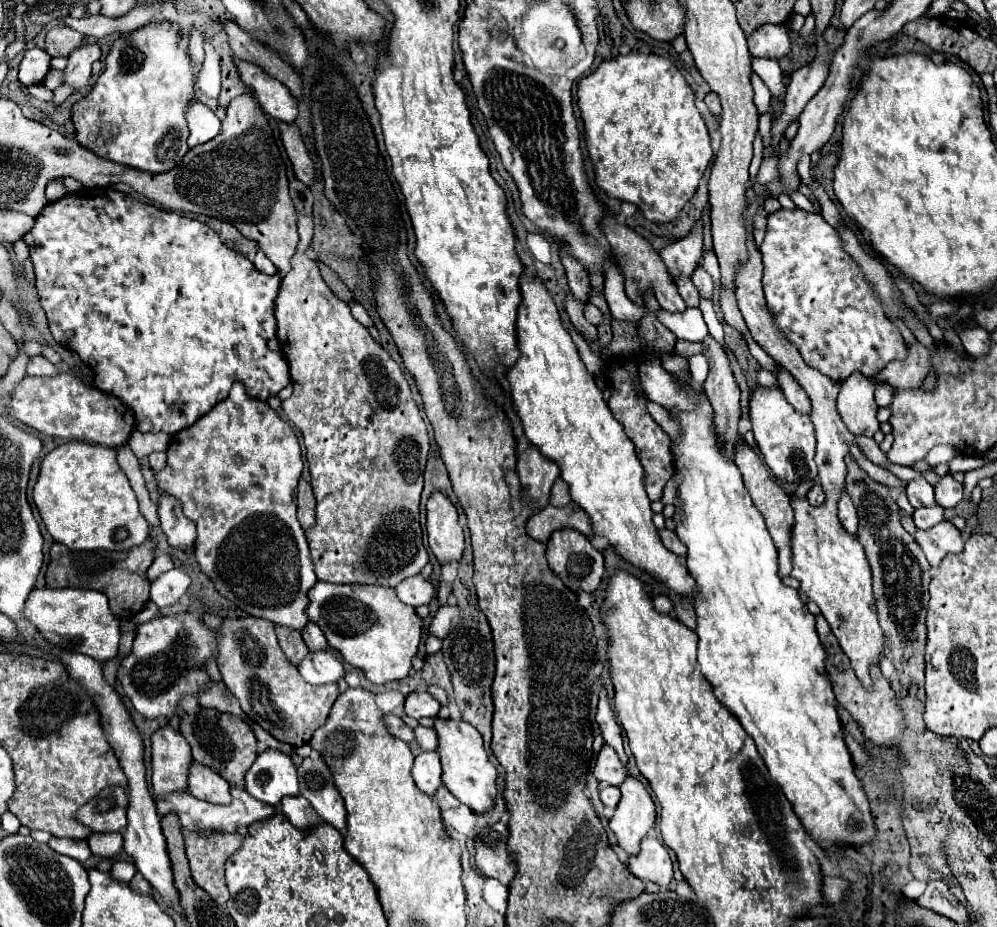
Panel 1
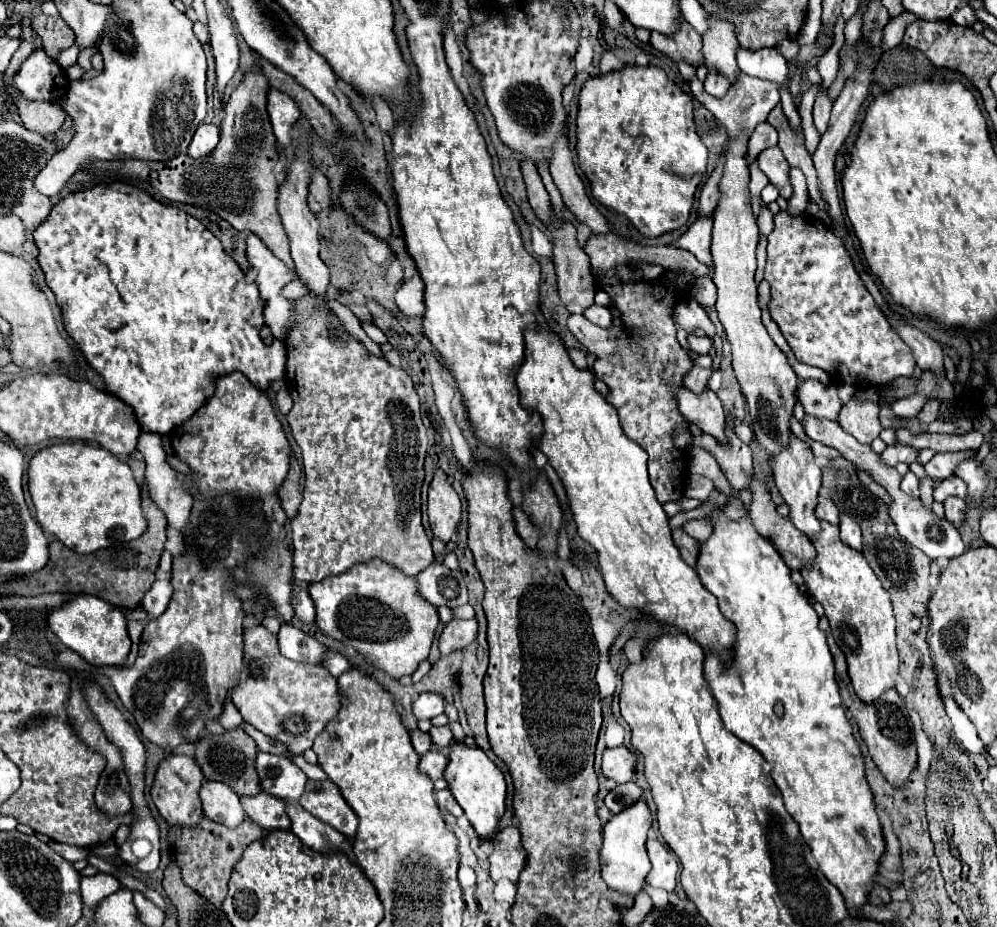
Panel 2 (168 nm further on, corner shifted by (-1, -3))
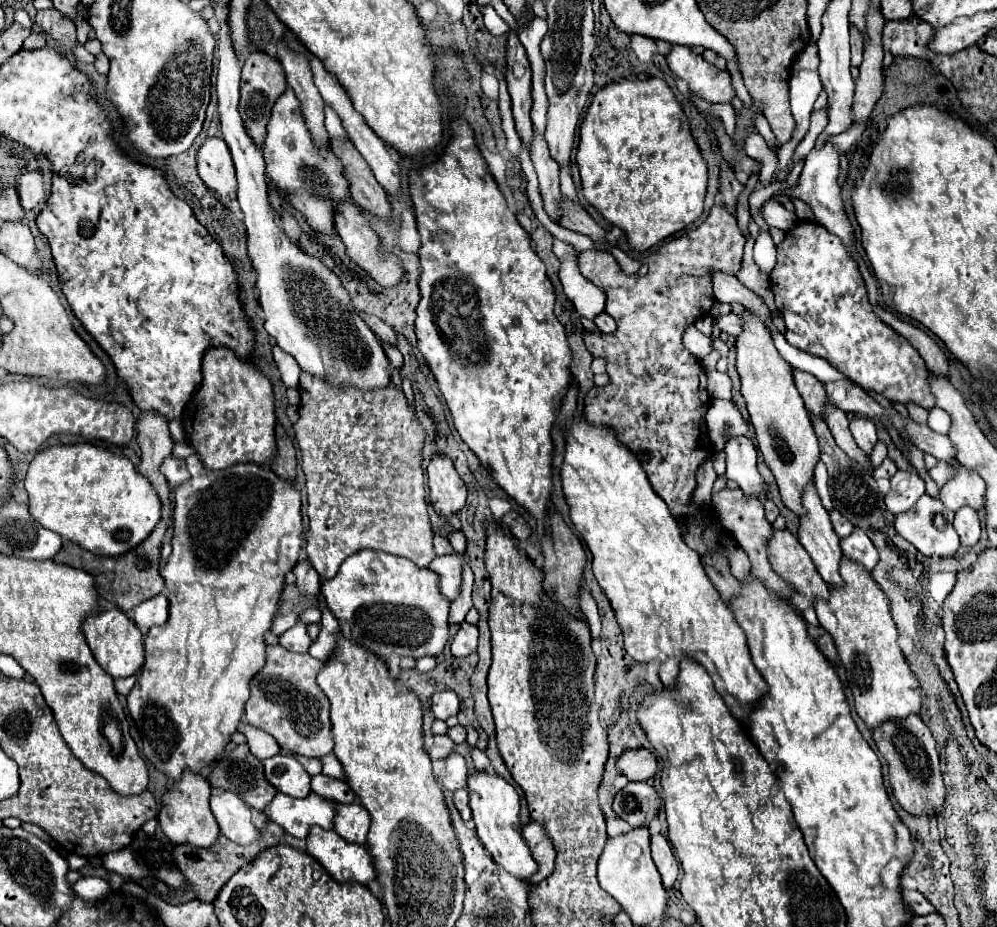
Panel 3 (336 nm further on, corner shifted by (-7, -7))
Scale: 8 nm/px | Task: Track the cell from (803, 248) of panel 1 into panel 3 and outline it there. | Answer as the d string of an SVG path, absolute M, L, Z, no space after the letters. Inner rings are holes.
M812 221L798 223L786 233L784 243L778 247L778 263L770 273L770 289L774 293L776 309L786 321L786 341L800 351L826 359L834 369L844 373L852 383L860 385L864 391L874 391L888 399L890 403L900 405L920 405L926 411L934 407L932 391L928 387L928 369L924 359L916 349L886 323L882 323L874 313L868 301L862 275L858 265L850 259L844 245L836 235L828 233L824 227Z

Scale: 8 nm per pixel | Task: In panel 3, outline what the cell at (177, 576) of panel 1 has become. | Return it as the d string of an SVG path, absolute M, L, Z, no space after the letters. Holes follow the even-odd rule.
M164 593L134 607L134 623L140 629L150 629L154 625L164 625L168 619L168 599Z

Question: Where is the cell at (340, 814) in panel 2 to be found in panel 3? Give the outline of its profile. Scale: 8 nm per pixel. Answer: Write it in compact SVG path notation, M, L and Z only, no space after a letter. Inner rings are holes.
M336 805L334 829L350 843L366 845L366 835L370 829L370 813L362 805Z

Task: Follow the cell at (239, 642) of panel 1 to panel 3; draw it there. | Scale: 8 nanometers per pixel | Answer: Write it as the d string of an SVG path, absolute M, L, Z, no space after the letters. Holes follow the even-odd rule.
M280 645L266 647L266 665L252 679L252 695L246 703L246 721L270 733L282 747L292 755L324 757L332 751L334 741L330 735L328 717L328 697L316 683L316 675L322 669L322 661L310 657L308 653L290 653Z

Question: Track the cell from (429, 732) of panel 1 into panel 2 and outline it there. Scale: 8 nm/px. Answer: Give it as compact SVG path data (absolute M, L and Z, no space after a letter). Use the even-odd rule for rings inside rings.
M444 725L444 727L432 727L428 733L430 733L430 739L432 739L432 743L436 747L448 747L450 741L452 741L452 731L450 731L448 725Z

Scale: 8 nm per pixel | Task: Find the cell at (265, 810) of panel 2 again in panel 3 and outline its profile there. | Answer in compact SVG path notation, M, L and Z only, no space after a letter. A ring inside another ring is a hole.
M278 793L272 799L272 803L264 809L264 813L274 823L278 823L288 835L298 839L306 839L306 835L314 825L322 829L332 829L334 811L336 811L336 801L324 799L316 793L310 793L304 799L292 799L290 795Z

